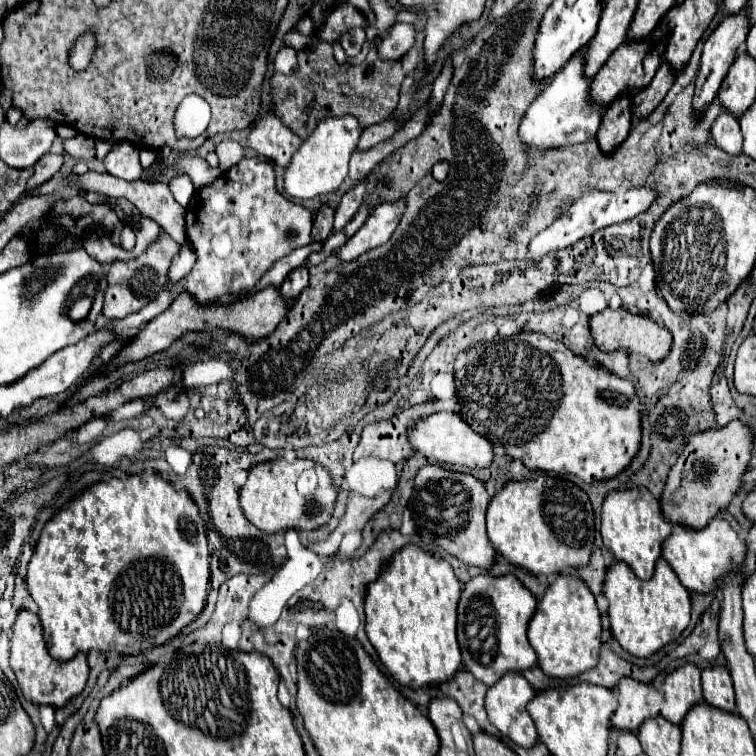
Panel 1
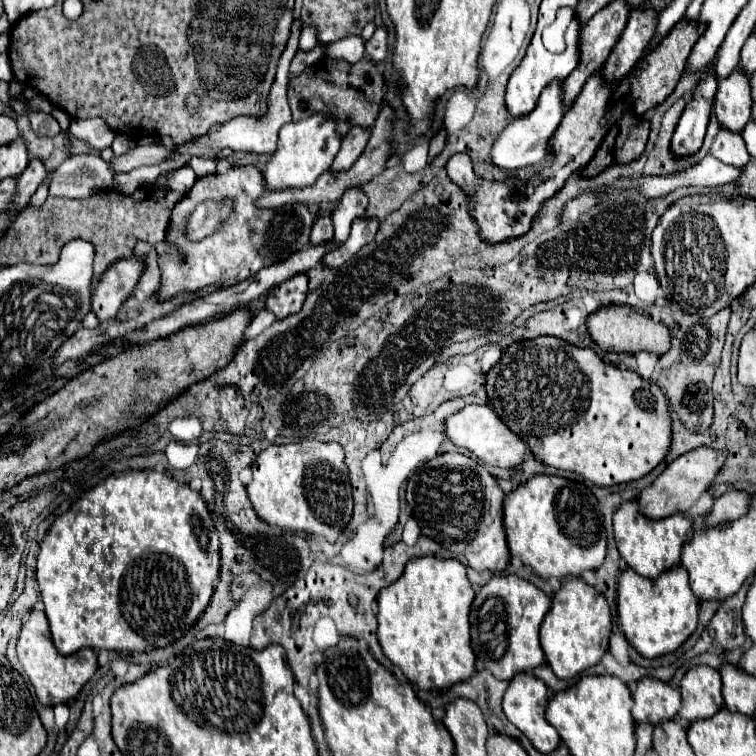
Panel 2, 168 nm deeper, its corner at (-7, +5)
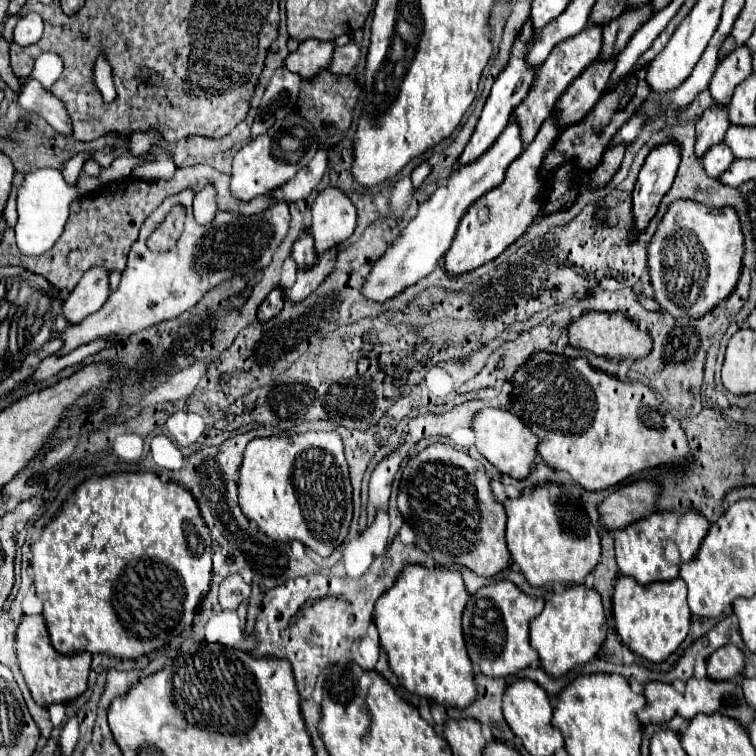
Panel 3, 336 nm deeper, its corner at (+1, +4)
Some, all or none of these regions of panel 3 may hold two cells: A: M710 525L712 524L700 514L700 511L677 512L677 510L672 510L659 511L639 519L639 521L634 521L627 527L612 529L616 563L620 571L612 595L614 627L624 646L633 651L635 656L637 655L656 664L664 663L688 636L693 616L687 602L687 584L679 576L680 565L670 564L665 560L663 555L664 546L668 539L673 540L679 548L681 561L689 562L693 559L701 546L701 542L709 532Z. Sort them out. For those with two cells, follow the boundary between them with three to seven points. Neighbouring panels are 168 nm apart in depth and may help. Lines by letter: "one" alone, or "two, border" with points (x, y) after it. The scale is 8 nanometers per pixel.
A: two, border (620, 574), (630, 576), (640, 584), (646, 584), (654, 580), (668, 580), (678, 576)

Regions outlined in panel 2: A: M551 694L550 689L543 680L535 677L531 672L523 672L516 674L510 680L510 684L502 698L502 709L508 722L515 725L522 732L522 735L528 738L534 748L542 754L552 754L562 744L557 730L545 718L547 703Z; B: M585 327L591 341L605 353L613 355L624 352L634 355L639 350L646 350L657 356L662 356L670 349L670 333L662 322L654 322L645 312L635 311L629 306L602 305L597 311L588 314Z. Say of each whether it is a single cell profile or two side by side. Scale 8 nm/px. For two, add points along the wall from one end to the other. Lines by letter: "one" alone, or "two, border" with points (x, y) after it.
A: one
B: one

